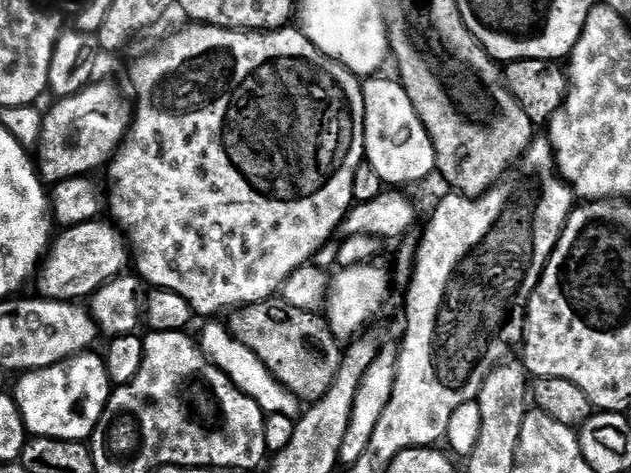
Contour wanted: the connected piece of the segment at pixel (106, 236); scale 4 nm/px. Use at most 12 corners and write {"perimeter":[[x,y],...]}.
{"perimeter":[[105,219],[70,225],[39,275],[48,300],[92,298],[126,272]]}

